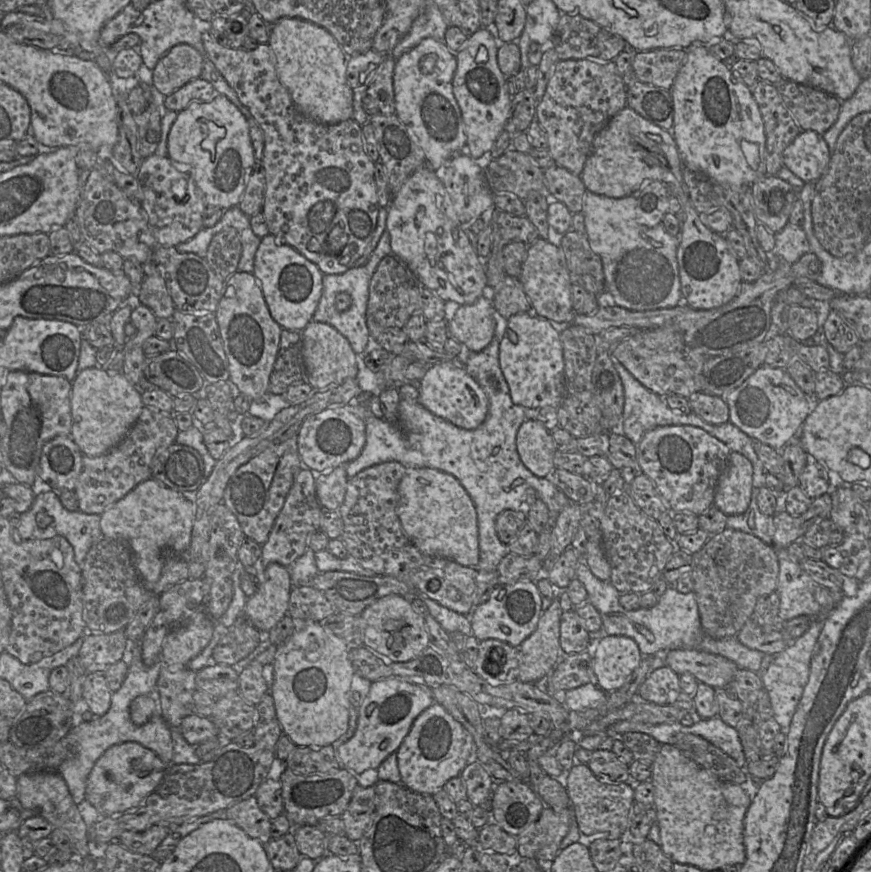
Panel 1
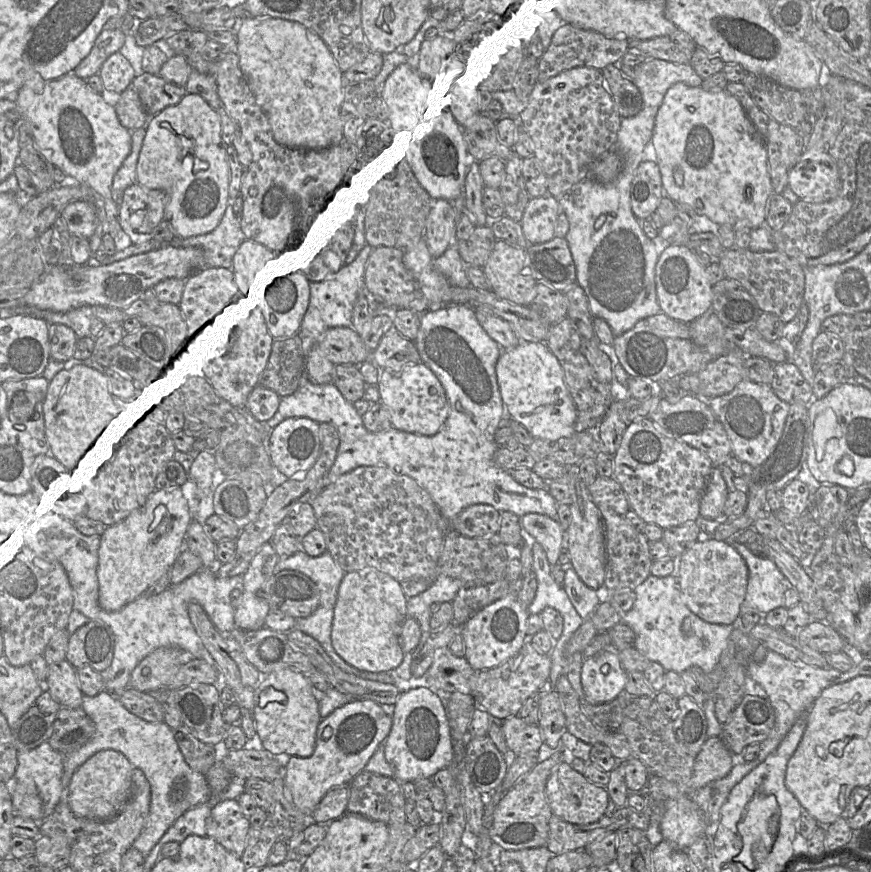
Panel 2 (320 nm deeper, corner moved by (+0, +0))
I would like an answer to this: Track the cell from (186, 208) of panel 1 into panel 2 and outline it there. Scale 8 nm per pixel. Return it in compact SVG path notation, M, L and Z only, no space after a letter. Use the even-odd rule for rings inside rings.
M136 182L116 199L119 202L119 224L132 244L151 240L152 232L165 219L167 194Z

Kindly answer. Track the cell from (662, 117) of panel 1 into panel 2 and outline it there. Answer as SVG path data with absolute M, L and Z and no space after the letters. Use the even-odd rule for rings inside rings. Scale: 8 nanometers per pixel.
M608 65L600 71L620 117L626 119L638 115L643 99L633 81L623 75L618 65Z

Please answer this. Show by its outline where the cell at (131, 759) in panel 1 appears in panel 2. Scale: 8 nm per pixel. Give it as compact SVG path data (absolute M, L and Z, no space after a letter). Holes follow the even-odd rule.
M102 750L91 756L73 774L65 792L65 800L79 818L106 821L114 818L124 807L132 792L134 766L116 750Z

